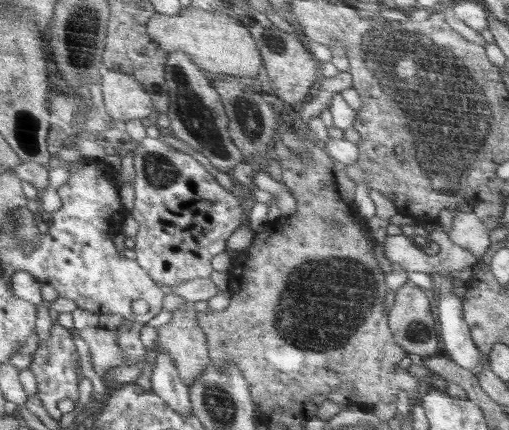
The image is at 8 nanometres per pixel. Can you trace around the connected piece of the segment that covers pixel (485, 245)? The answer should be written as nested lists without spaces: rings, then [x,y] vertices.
[[[471,208],[464,211],[455,209],[453,212],[453,227],[447,232],[451,242],[461,248],[468,248],[478,259],[482,259],[492,243],[488,229]]]

